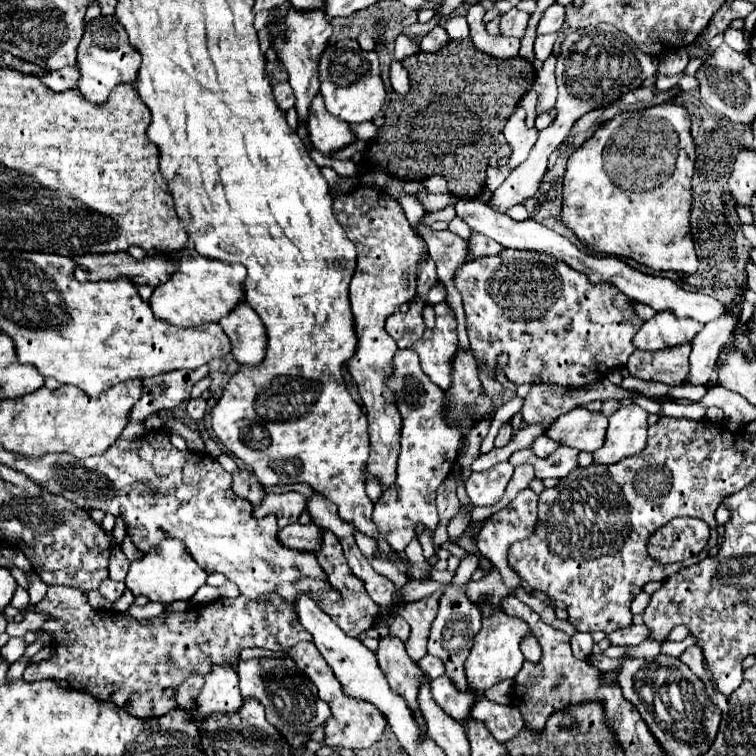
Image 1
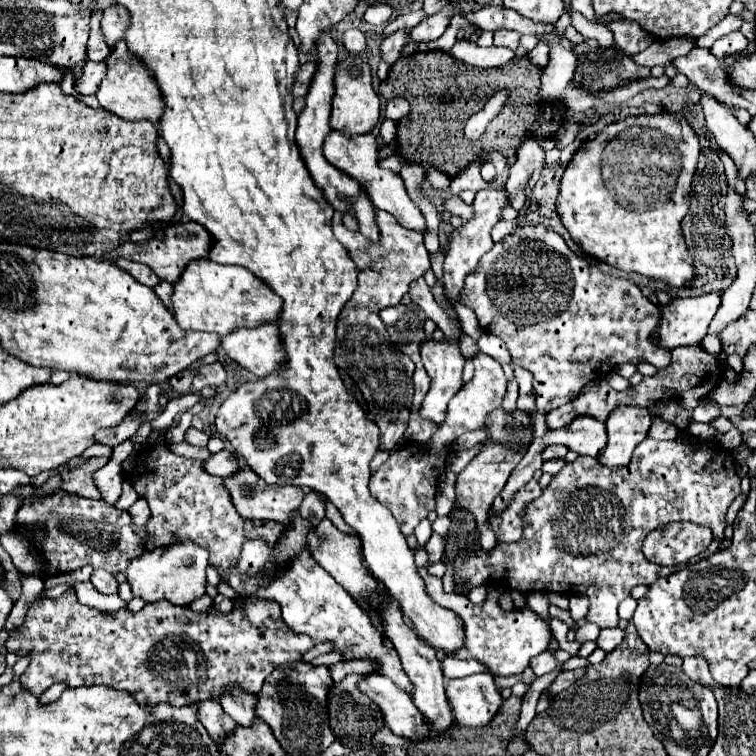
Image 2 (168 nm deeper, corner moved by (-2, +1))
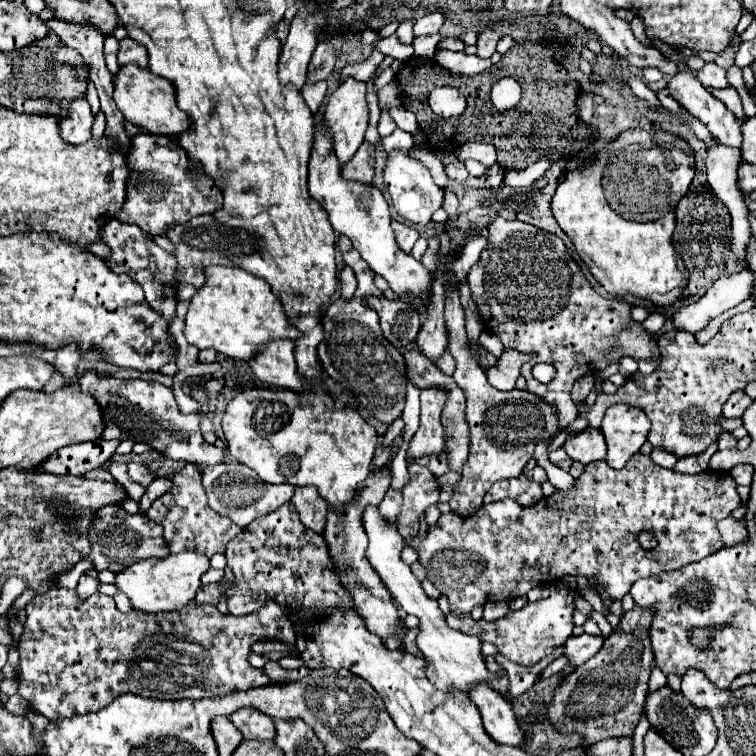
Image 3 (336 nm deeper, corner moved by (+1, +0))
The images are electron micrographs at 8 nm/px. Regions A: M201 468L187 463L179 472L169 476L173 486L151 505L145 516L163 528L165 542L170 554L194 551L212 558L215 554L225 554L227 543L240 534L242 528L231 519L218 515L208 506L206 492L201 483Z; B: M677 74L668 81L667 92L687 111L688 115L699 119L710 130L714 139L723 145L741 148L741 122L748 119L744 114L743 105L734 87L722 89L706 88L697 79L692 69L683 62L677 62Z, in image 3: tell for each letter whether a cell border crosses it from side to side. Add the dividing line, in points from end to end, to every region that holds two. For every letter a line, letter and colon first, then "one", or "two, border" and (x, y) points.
A: one
B: two, border (707, 88), (723, 104), (740, 122)

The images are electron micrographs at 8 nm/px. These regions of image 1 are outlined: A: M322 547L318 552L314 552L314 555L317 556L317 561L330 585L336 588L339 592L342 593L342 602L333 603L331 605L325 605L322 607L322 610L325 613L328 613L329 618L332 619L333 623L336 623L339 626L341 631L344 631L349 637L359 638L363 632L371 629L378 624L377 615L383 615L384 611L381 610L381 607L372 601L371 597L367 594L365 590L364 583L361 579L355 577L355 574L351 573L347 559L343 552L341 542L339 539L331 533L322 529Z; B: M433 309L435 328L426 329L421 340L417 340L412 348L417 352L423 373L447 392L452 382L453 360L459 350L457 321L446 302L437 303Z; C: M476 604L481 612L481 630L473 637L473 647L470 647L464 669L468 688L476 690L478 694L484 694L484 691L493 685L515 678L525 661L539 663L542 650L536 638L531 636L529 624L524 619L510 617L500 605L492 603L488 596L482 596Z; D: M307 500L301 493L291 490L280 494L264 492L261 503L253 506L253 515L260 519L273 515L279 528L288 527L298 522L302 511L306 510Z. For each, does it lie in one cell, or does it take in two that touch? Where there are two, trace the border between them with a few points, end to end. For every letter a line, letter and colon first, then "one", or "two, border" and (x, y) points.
A: one
B: one
C: two, border (530, 635), (526, 636), (519, 645), (525, 660)
D: one

